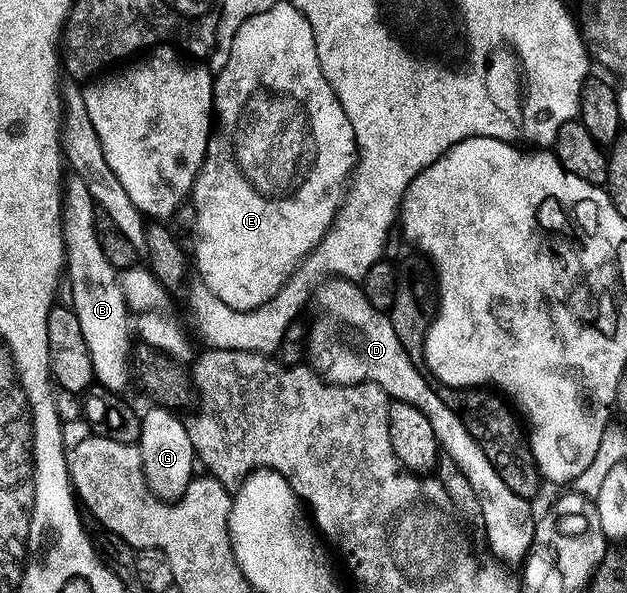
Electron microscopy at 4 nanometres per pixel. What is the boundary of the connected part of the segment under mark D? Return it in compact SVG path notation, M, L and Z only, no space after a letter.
M334 278L316 288L311 297L316 305L307 341L312 368L331 385L349 386L359 385L365 381L373 382L374 385L381 386L385 390L388 398L413 404L419 411L423 411L431 423L433 432L435 432L440 450L455 461L455 465L465 475L470 487L475 492L483 515L483 534L486 535L489 547L494 552L492 554L500 562L506 564L522 562L531 549L533 535L535 534L535 514L533 515L531 509L532 502L528 498L514 494L502 482L496 469L486 458L485 451L482 451L480 444L470 435L458 413L453 412L445 404L442 394L437 389L436 391L433 390L429 385L430 380L419 373L418 364L412 360L402 347L400 339L397 338L390 316L386 312L373 307L364 294L362 286L350 278Z

